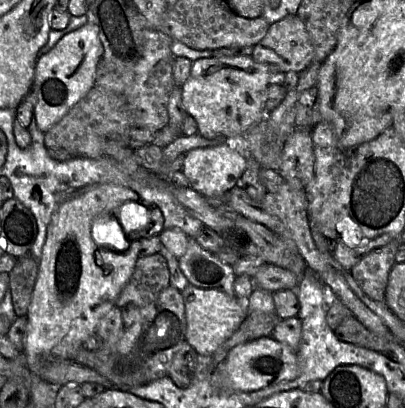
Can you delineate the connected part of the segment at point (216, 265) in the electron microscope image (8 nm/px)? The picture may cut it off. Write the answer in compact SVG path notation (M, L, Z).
M190 238L186 252L178 264L188 282L201 289L216 289L229 296L235 296L235 274L232 266L222 263L218 257L203 249L195 239Z

